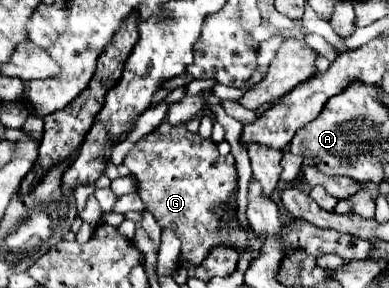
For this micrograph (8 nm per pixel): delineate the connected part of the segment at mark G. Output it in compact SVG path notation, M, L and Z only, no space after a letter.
M163 121L153 133L135 143L125 159L125 167L137 179L137 193L159 227L173 229L179 235L183 257L189 265L201 265L217 245L229 245L243 251L257 239L251 229L241 227L235 211L231 217L223 219L227 203L235 203L237 199L237 169L233 155L221 155L211 139L189 133L185 125L171 127Z

